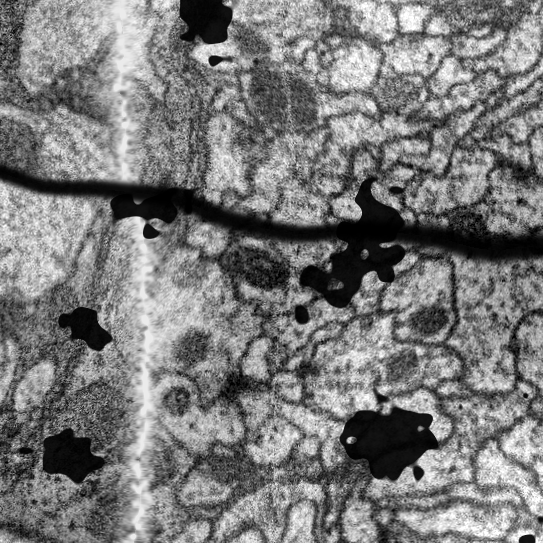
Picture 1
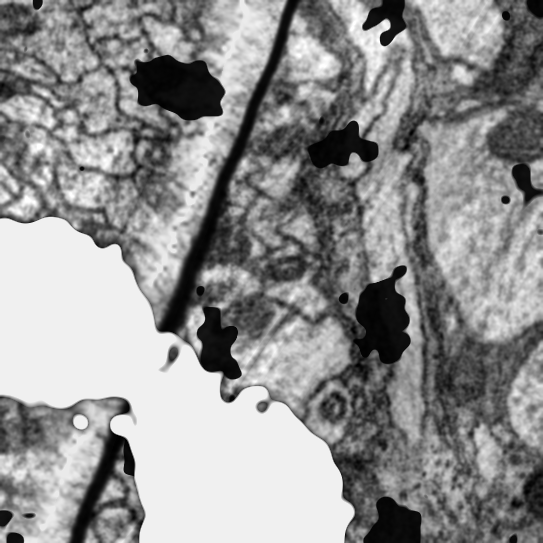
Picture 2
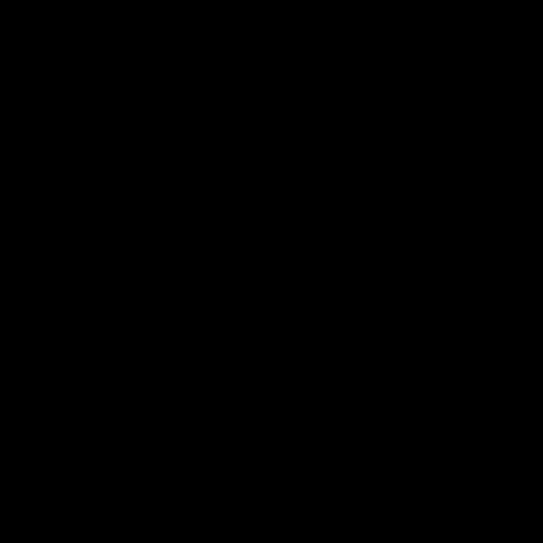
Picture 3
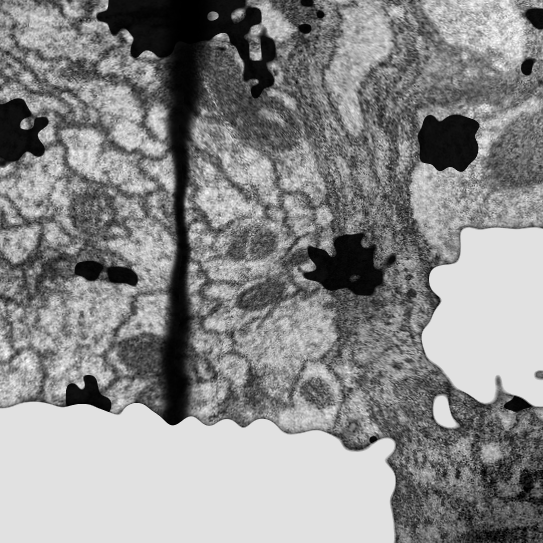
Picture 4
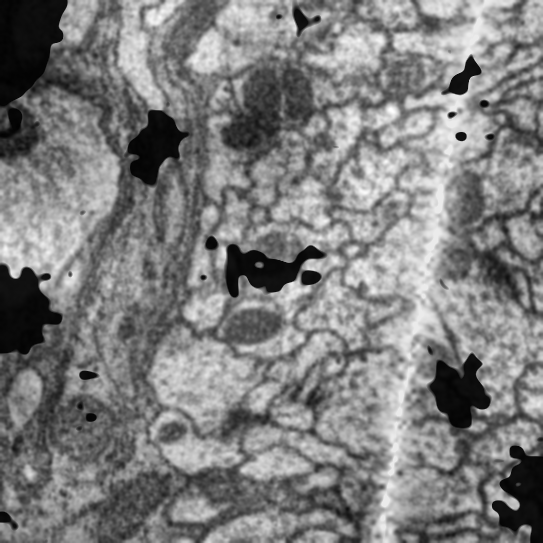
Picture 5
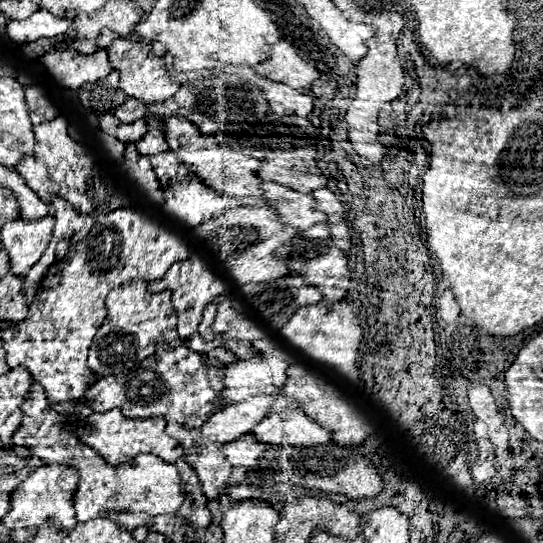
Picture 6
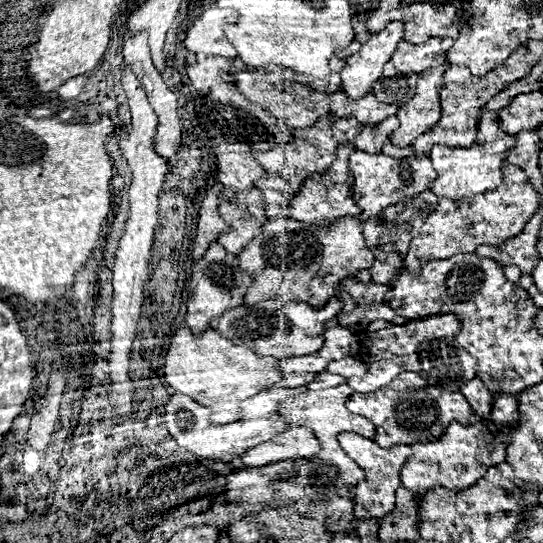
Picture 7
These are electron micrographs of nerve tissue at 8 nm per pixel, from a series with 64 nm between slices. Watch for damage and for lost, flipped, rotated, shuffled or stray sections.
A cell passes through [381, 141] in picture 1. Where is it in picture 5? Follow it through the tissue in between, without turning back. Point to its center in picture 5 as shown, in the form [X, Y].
[311, 201]

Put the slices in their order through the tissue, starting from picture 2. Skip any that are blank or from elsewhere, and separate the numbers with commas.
2, 7, 6, 4, 5, 1

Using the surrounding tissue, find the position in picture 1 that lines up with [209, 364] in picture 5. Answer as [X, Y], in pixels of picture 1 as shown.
[211, 302]

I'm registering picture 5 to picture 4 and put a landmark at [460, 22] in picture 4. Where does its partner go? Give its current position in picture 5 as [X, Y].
[71, 25]

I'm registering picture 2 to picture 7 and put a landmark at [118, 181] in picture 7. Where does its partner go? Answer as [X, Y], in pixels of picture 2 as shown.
[412, 185]

